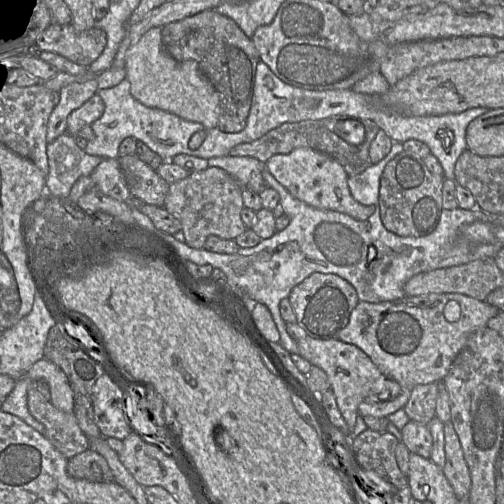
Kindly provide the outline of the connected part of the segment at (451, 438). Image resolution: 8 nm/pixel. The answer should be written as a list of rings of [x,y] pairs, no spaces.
[[[451,420],[444,423],[444,437],[446,456],[446,463],[443,468],[444,475],[455,495],[459,499],[468,499],[471,489],[470,471],[464,459],[460,439]]]

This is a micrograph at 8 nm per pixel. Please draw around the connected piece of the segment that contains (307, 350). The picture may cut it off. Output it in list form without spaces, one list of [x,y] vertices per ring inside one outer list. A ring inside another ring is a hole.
[[[307,336],[297,342],[300,355],[312,365],[323,369],[334,392],[338,408],[346,421],[350,433],[356,426],[359,405],[364,402],[379,402],[393,399],[400,393],[400,386],[392,379],[387,379],[370,357],[354,344],[339,339],[316,339]]]

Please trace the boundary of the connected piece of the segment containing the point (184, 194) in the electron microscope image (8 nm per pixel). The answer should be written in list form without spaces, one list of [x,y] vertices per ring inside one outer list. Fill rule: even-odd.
[[[208,167],[191,172],[187,178],[170,184],[164,207],[180,220],[185,243],[195,249],[202,249],[210,235],[235,239],[247,230],[241,218],[244,208],[242,186],[221,168]]]

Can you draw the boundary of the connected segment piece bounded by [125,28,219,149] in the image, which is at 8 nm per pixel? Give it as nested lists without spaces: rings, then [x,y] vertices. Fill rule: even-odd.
[[[152,28],[129,48],[125,57],[126,79],[132,96],[143,105],[173,113],[185,120],[202,123],[204,130],[192,135],[191,149],[199,148],[207,131],[218,127],[219,95],[193,60],[177,61],[166,51],[162,41],[162,28]]]

